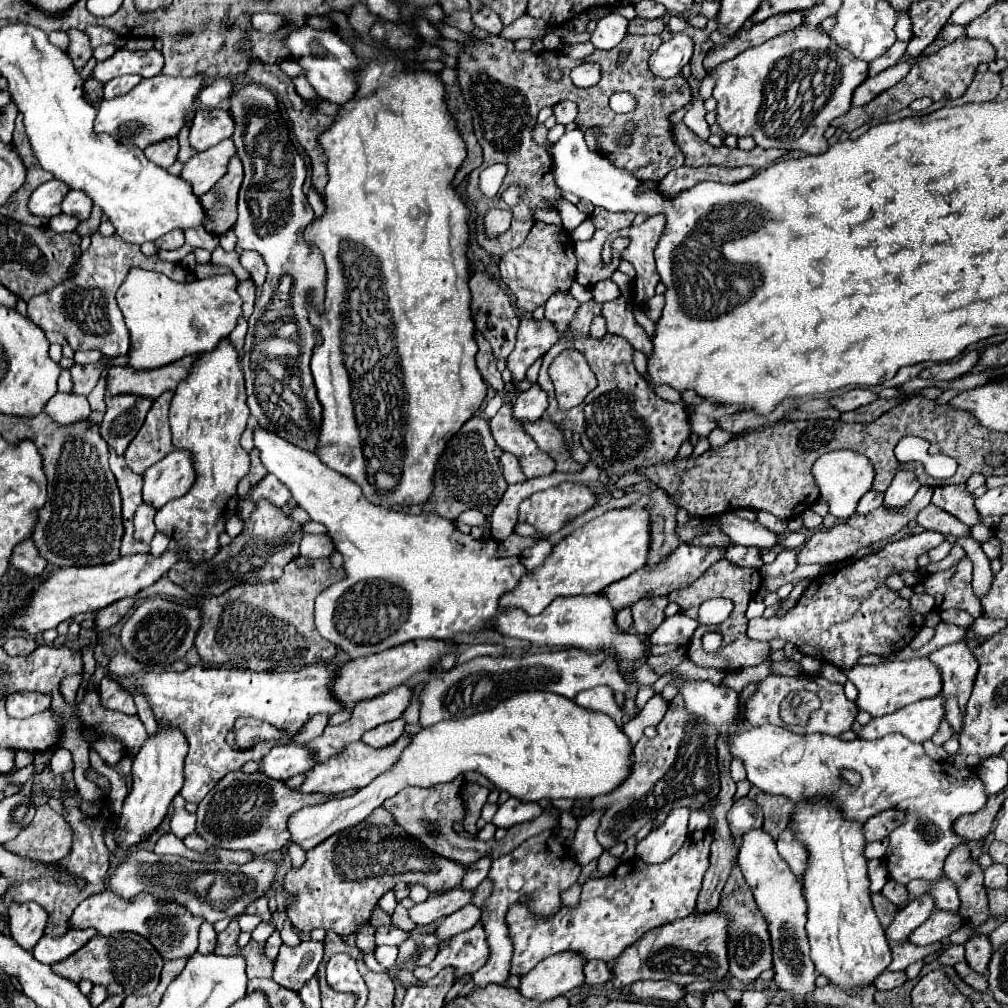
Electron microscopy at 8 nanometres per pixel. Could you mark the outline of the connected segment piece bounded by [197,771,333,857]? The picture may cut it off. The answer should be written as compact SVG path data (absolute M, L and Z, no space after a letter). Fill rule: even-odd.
M233 771L227 773L211 793L199 803L197 809L197 833L203 835L215 847L225 849L249 849L255 857L267 855L271 851L283 849L289 841L287 819L299 807L325 803L333 795L321 793L303 793L297 789L289 789L285 781L271 779L265 773L243 773Z

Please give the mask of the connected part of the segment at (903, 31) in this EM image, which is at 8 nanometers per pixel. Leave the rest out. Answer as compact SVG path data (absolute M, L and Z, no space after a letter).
M901 11L903 17L899 17L899 23L895 25L895 33L897 33L897 39L899 41L909 41L913 37L913 31L911 31L911 19L907 17L907 11Z

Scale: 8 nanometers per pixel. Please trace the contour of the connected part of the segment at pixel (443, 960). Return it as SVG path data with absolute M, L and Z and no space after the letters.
M477 923L469 931L455 935L449 943L441 945L437 957L427 967L417 967L415 977L419 981L429 981L435 977L443 967L455 967L455 979L463 977L465 973L475 973L487 961L489 947L485 939L483 925Z

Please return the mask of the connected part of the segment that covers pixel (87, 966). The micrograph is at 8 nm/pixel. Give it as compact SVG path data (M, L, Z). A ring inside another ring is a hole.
M115 933L113 937L95 935L95 939L89 939L85 947L75 951L63 961L57 961L51 965L51 969L73 981L79 983L83 979L89 979L93 985L103 985L109 995L149 995L155 991L159 983L159 973L163 967L163 957L157 953L155 947L151 947L151 941L137 935L137 933Z

